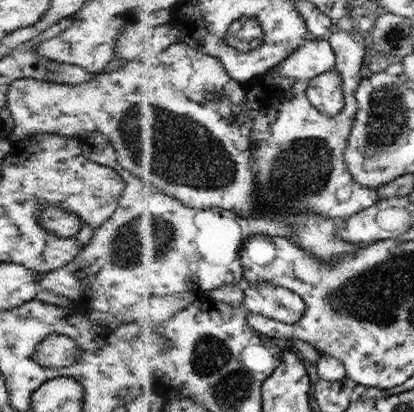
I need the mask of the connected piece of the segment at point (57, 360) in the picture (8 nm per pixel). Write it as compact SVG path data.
M52 334L37 345L35 358L44 367L66 368L77 360L80 352L71 337Z

